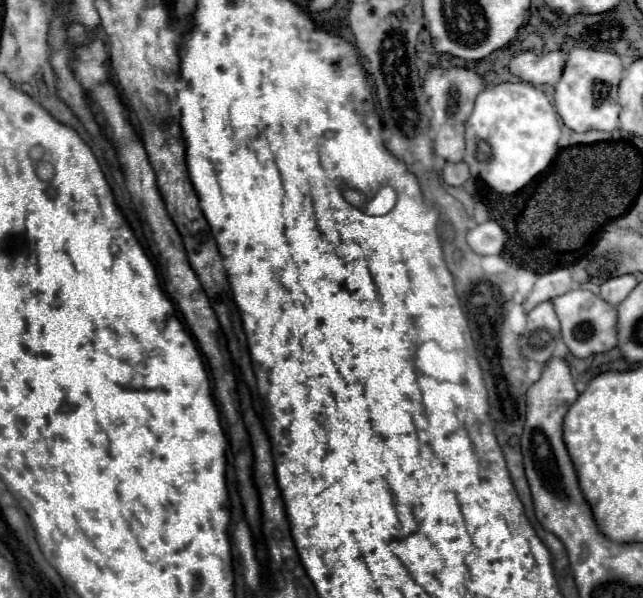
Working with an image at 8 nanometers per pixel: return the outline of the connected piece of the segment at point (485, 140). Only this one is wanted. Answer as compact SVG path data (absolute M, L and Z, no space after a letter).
M500 83L478 93L474 111L466 123L464 153L464 161L470 165L474 177L480 177L498 193L512 195L554 161L564 148L560 137L562 127L566 127L554 105L554 93L556 85L539 85L536 89L528 83Z

